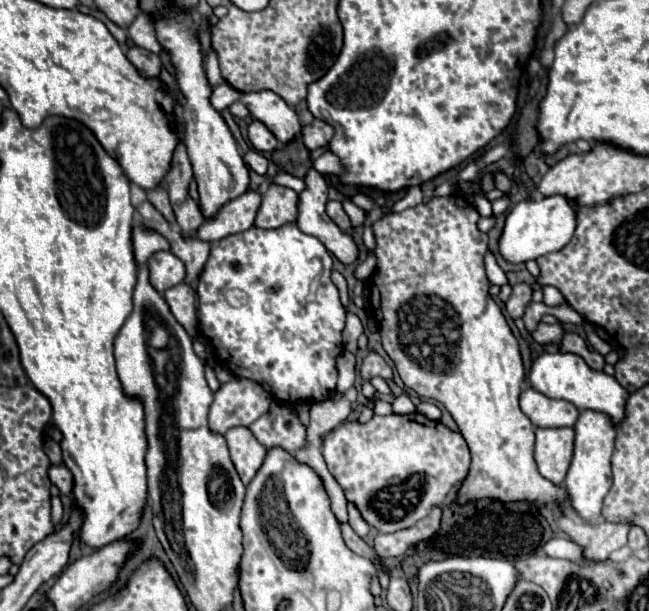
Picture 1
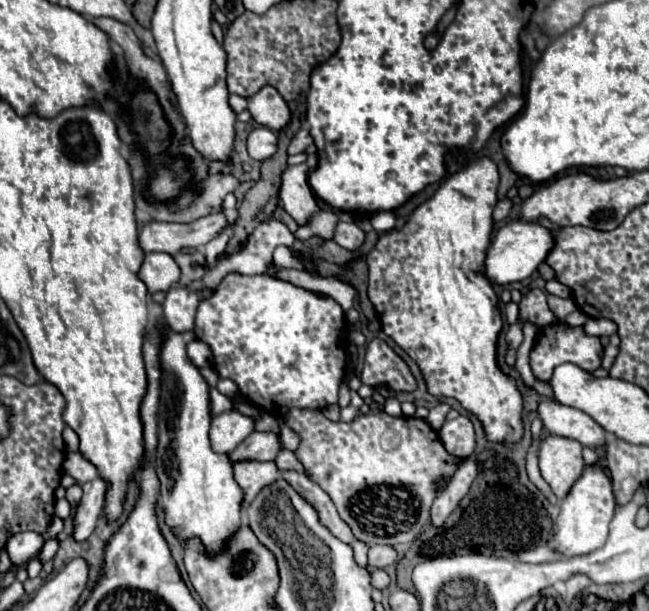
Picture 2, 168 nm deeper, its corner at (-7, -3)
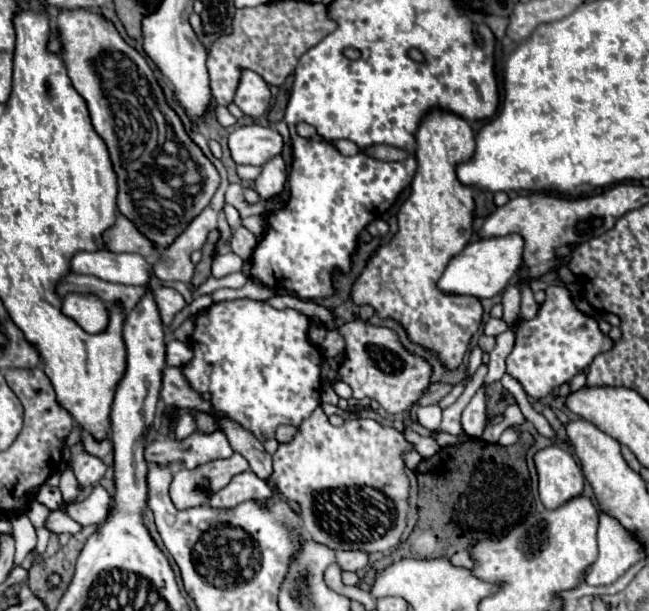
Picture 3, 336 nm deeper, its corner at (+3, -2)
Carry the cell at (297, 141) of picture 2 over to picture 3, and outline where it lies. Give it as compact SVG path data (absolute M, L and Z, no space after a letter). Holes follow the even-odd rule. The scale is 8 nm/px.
M237 127L229 135L229 149L237 165L263 165L265 161L281 155L283 137L273 127Z

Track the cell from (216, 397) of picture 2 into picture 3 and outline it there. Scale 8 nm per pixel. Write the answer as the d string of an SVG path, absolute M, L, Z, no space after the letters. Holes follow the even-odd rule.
M185 413L175 429L175 439L185 439L187 435L191 435L195 431L197 425L193 425L193 413Z

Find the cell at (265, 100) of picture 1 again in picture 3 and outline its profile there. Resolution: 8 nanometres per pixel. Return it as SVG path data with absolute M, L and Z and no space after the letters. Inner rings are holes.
M243 71L233 101L247 117L257 119L267 111L271 101L271 91L261 75L257 75L255 71Z

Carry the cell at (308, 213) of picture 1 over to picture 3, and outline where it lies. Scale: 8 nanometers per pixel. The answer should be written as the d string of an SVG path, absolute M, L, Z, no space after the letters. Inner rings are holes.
M275 157L263 165L261 175L255 179L255 187L261 199L269 201L285 191L287 183L287 167L283 157Z

